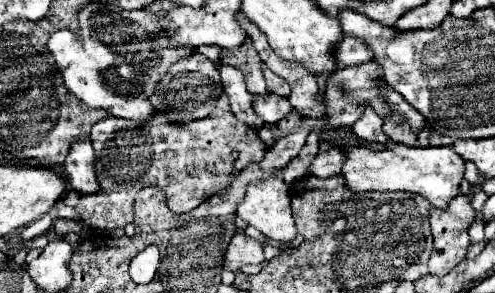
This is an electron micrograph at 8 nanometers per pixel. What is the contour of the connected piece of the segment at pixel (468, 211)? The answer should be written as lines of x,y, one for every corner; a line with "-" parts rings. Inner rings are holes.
455,196
447,208
429,208
429,222
431,222
431,232
433,232
433,252
429,258
429,274
435,276
445,276
449,274
467,254
469,248
469,234
467,230
475,222
475,210
471,206
471,196

